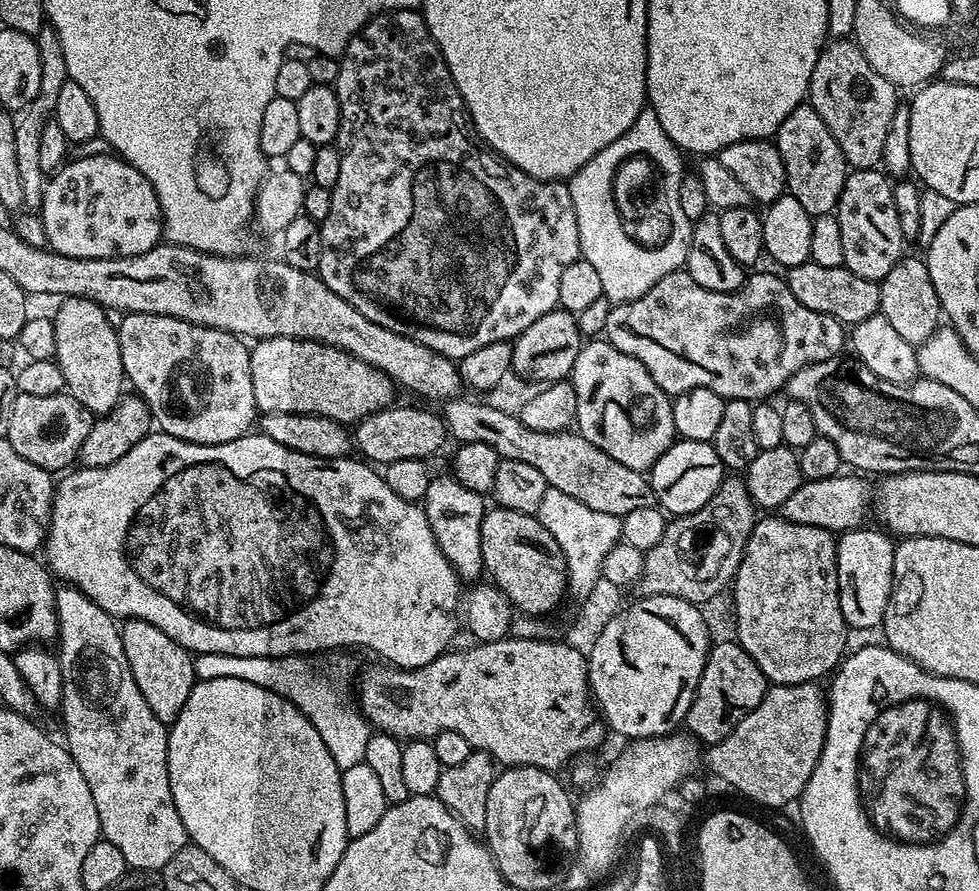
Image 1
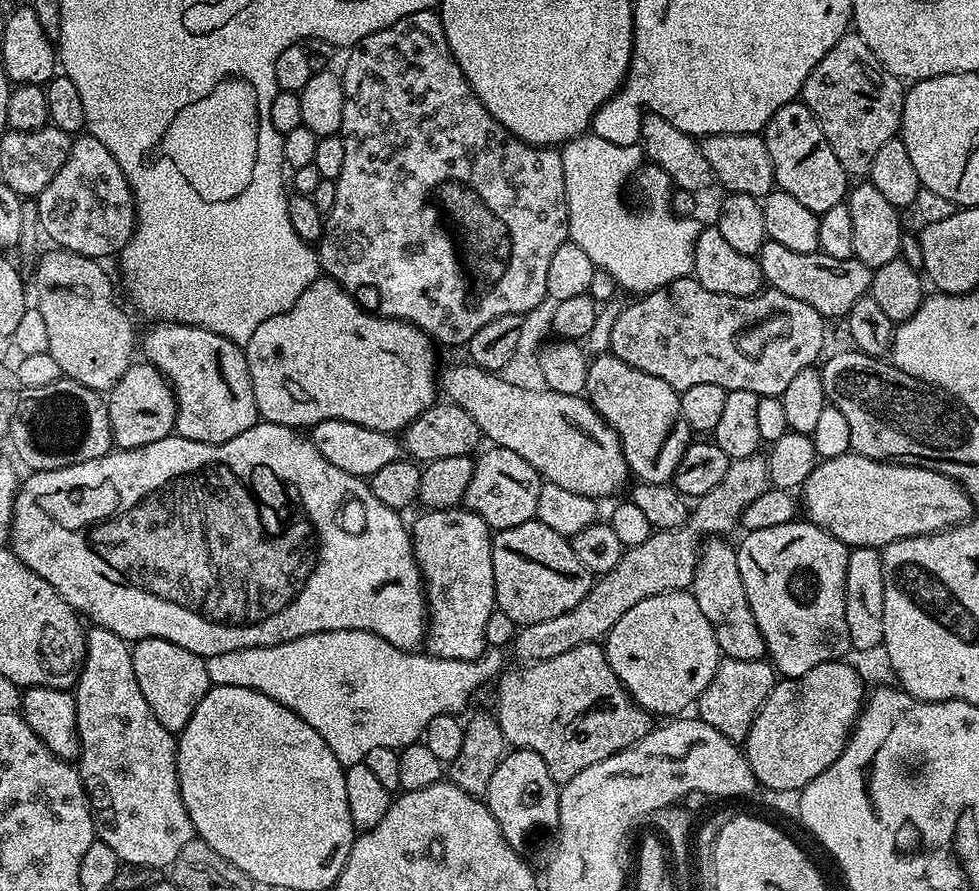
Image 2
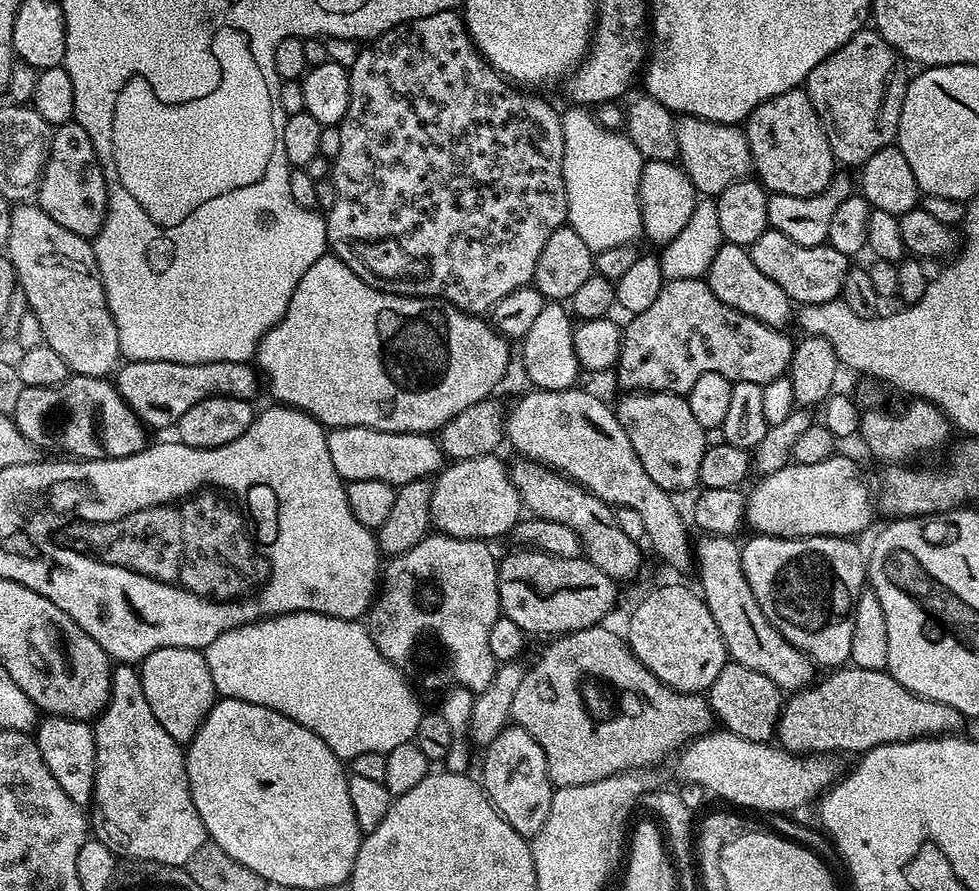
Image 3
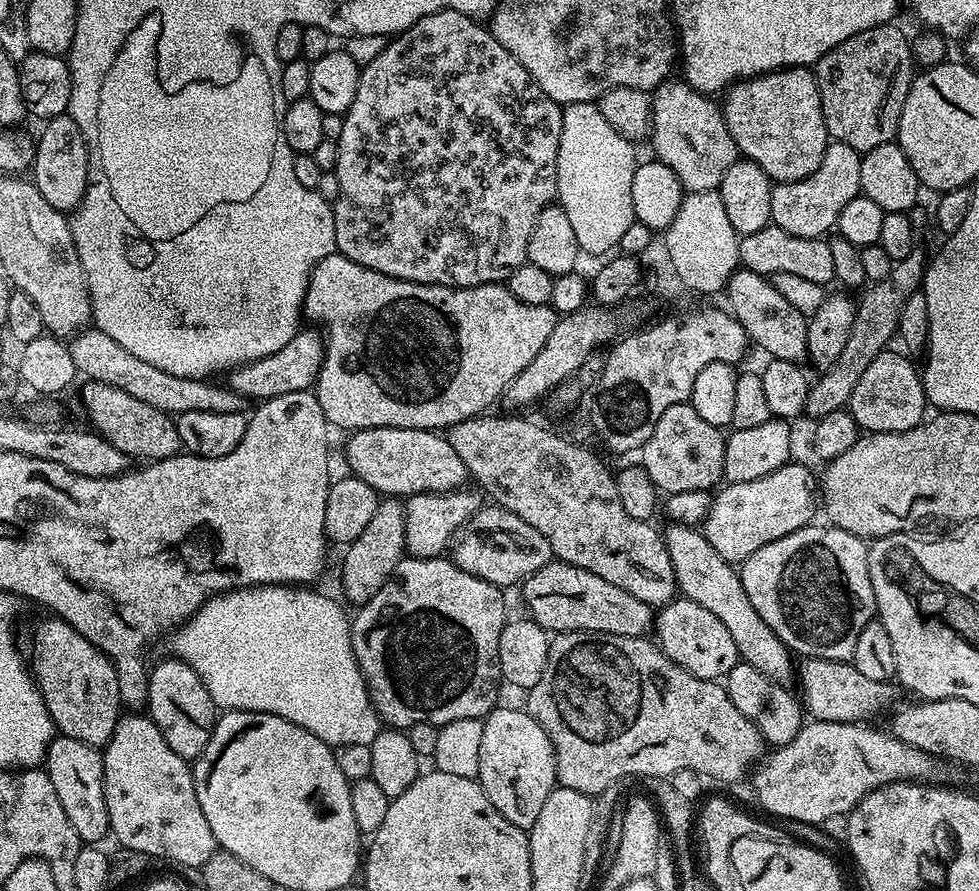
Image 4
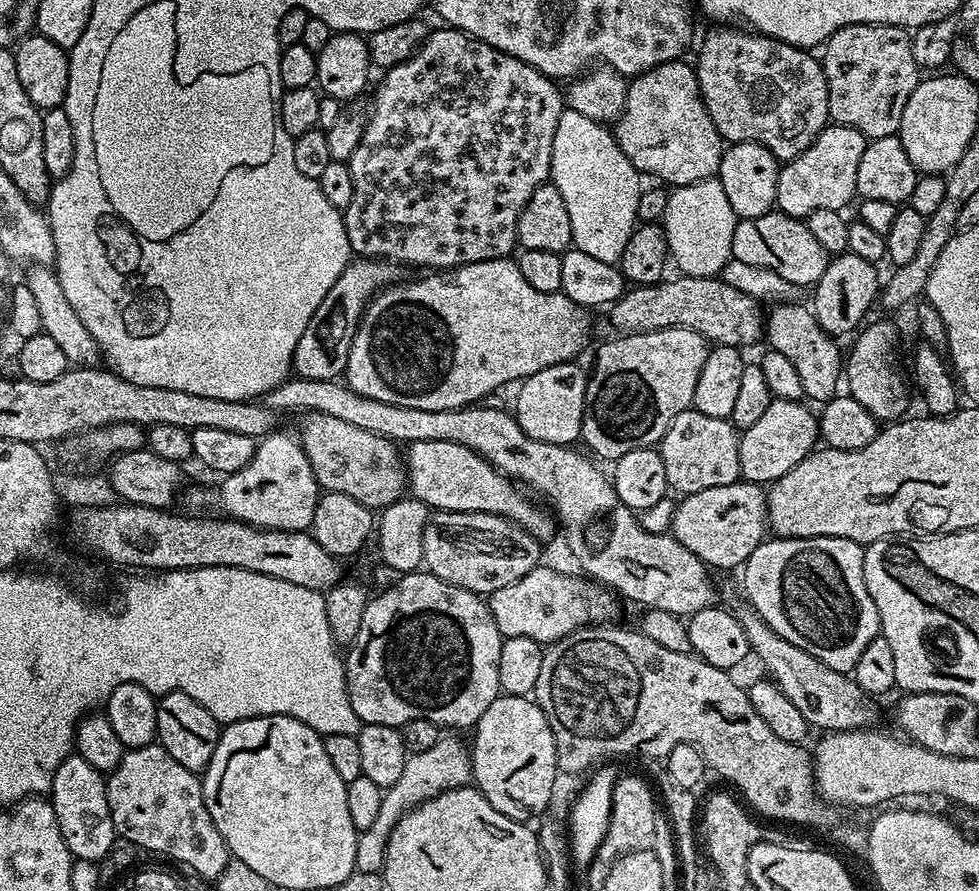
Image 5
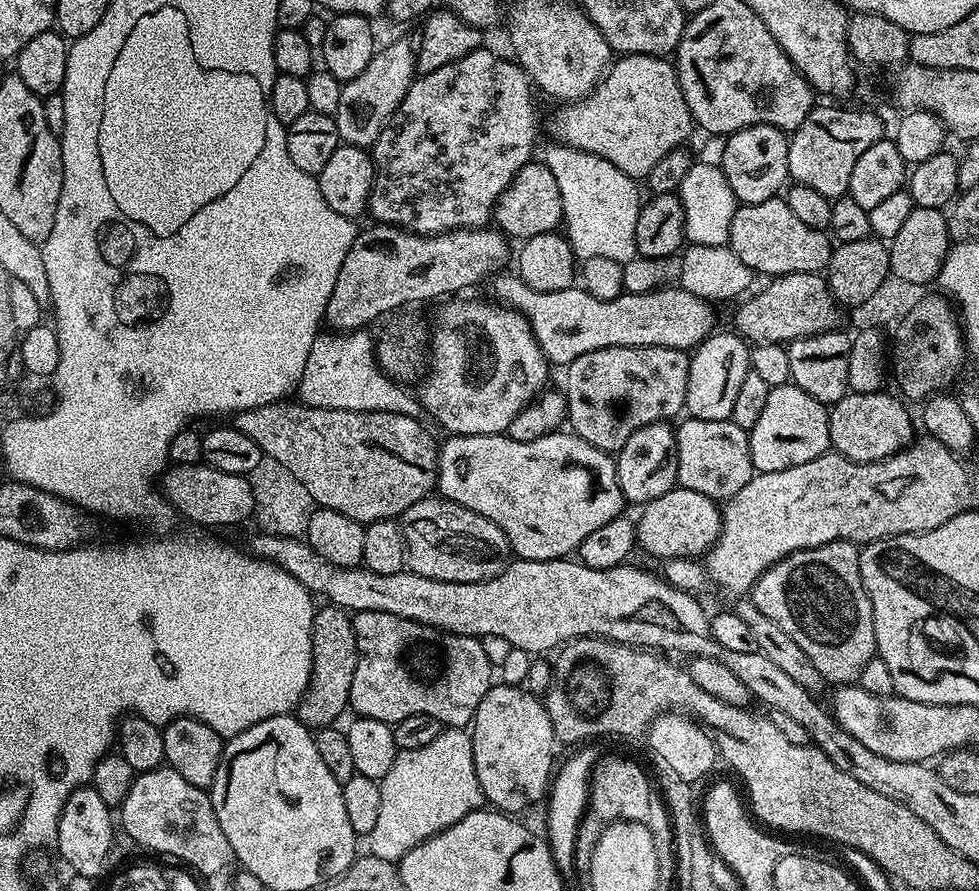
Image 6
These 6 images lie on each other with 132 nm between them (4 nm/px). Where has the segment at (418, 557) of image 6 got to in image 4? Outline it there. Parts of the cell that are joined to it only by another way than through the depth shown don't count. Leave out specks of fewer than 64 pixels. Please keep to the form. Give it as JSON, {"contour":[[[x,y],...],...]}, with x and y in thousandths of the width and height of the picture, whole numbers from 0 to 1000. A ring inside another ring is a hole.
{"contour":[[[492,568],[462,604],[460,626],[472,640],[518,662],[522,655],[530,657],[541,644],[554,640],[554,635],[565,632],[564,614],[541,586],[533,586],[529,577],[510,568]]]}

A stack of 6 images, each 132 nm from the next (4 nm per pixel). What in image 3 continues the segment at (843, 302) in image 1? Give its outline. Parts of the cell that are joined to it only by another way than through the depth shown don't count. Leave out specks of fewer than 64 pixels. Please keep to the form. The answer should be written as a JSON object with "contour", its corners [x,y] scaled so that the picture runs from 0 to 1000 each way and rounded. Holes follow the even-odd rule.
{"contour":[[[785,256],[778,267],[767,274],[763,284],[782,312],[788,312],[793,320],[799,321],[799,325],[803,325],[810,342],[839,341],[859,336],[858,327],[864,316],[868,288],[852,281],[844,272],[836,276],[815,276],[811,267],[803,267],[803,263]]]}

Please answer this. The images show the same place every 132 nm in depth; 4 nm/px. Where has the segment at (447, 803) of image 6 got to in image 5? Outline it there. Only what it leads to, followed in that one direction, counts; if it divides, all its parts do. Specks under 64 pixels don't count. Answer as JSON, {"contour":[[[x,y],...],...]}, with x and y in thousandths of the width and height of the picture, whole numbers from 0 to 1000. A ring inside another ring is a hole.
{"contour":[[[450,828],[443,837],[439,837],[439,842],[431,842],[431,846],[418,848],[415,864],[411,864],[407,878],[394,886],[386,918],[378,926],[378,932],[365,937],[364,978],[388,979],[391,975],[392,955],[398,936],[419,908],[426,902],[434,902],[436,898],[442,898],[448,889],[455,889],[458,884],[477,884],[482,879],[482,851],[479,836],[475,832],[473,835],[470,831]]]}

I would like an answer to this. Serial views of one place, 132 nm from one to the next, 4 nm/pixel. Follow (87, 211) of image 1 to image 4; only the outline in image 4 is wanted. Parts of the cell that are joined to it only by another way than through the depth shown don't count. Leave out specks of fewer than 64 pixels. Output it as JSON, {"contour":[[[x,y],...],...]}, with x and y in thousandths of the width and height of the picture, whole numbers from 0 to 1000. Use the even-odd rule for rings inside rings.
{"contour":[[[73,128],[56,130],[44,136],[41,153],[36,154],[36,175],[31,187],[31,201],[39,218],[55,231],[55,236],[66,240],[77,238],[84,227],[90,208],[90,165],[80,137]]]}

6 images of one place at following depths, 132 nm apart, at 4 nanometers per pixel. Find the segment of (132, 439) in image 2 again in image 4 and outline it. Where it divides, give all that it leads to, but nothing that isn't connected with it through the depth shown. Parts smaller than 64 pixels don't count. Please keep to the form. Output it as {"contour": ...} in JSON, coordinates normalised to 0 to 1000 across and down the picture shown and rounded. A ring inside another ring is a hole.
{"contour":[[[322,367],[314,368],[296,379],[296,384],[288,388],[288,393],[236,414],[231,422],[231,433],[247,442],[255,451],[269,451],[276,447],[284,447],[288,442],[316,439],[322,432],[331,405],[331,379]]]}

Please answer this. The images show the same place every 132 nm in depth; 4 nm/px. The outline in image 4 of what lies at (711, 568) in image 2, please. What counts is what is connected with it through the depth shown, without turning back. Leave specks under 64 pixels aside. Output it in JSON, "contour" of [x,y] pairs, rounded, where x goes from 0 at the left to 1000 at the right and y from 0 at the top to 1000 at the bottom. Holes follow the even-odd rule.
{"contour":[[[822,737],[813,750],[815,777],[824,802],[844,810],[884,811],[909,789],[915,777],[908,764],[894,765],[883,760],[869,742]]]}

